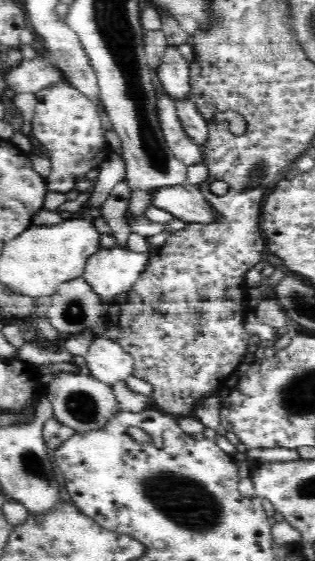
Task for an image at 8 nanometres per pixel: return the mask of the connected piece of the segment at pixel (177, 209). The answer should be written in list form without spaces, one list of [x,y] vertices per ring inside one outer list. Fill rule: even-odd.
[[[184,183],[156,193],[153,205],[169,211],[187,224],[217,224],[221,213],[209,202],[199,186]]]

